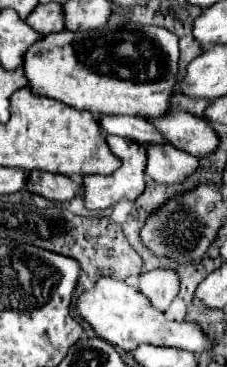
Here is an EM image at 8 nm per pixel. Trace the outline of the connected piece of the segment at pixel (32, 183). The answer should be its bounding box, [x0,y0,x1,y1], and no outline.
[26,170,78,202]

